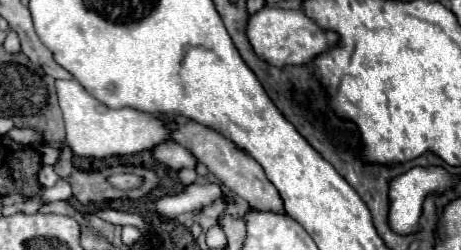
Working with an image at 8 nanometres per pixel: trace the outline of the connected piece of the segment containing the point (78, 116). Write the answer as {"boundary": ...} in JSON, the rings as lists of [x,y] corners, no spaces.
{"boundary":[[[57,81],[59,107],[65,119],[65,147],[79,157],[109,157],[109,155],[133,155],[153,149],[161,141],[169,139],[169,127],[163,125],[159,115],[141,113],[137,109],[109,109],[99,99],[89,95],[77,81]]]}

